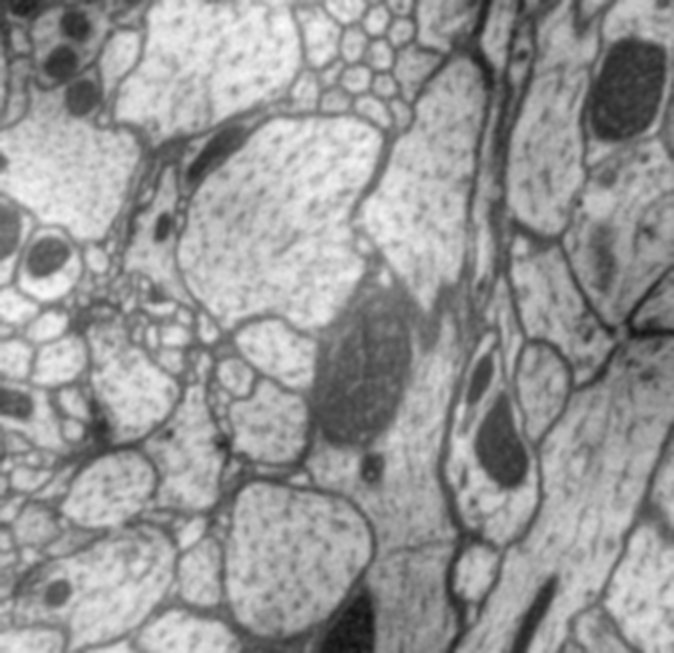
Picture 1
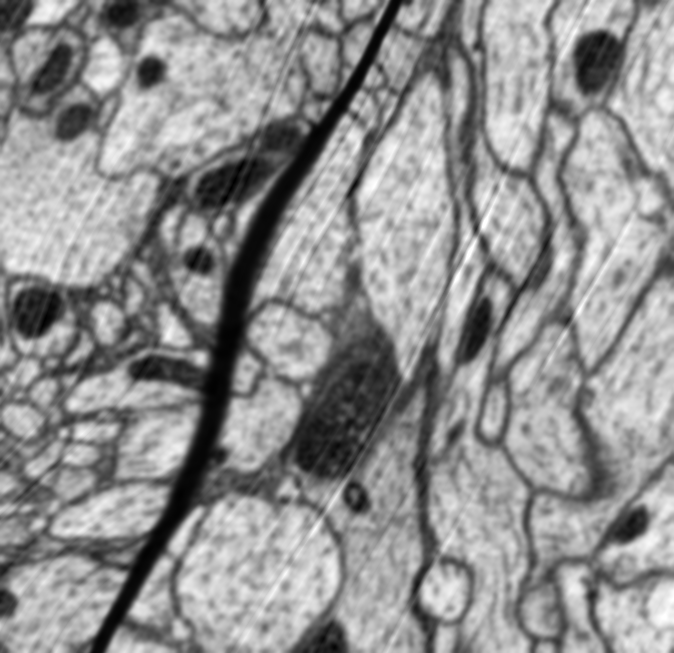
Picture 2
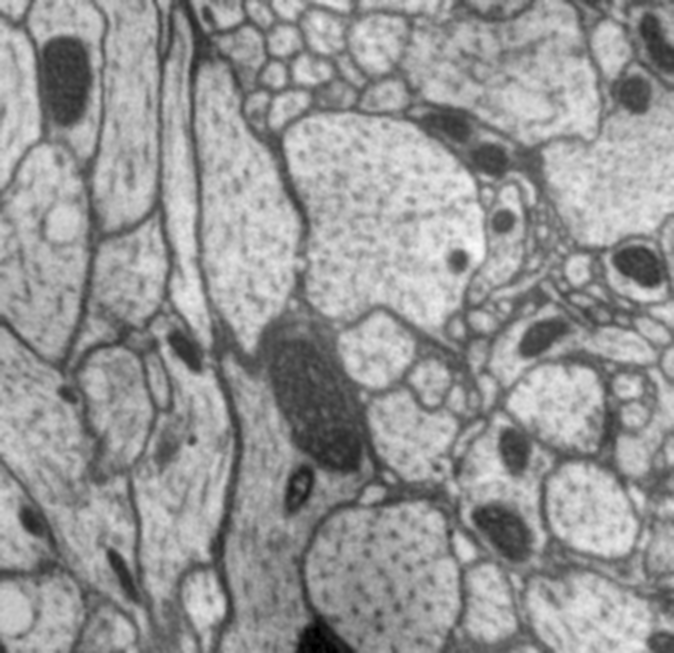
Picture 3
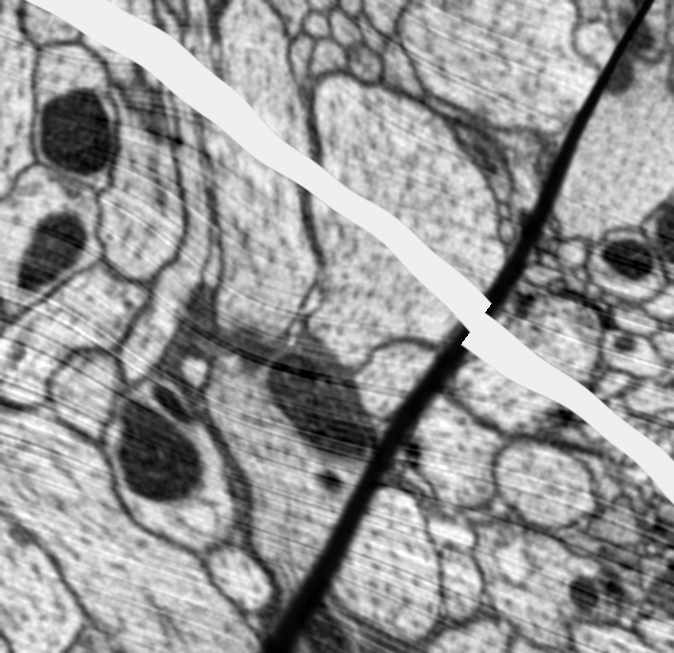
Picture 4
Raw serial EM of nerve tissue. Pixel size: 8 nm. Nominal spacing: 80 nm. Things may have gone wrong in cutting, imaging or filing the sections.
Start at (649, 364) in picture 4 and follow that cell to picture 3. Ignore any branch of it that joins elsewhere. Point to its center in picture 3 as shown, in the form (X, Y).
(553, 334)

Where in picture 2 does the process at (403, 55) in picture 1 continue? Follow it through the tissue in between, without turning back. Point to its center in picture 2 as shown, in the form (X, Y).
(400, 56)

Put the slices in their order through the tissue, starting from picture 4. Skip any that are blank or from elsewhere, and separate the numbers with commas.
4, 1, 3, 2

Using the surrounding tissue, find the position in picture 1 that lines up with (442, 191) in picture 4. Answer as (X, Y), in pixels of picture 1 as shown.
(233, 194)

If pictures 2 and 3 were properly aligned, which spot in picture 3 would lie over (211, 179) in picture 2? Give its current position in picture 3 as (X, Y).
(499, 153)

